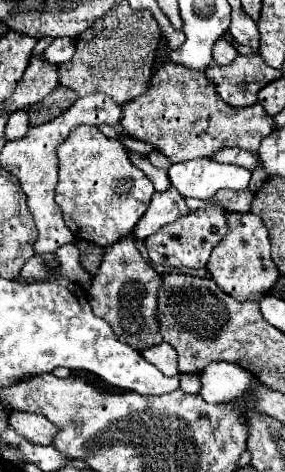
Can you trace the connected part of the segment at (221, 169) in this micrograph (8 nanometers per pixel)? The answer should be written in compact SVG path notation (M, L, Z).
M193 159L171 165L167 171L171 185L183 195L209 201L219 189L247 189L251 171L239 165L217 163L215 159Z

